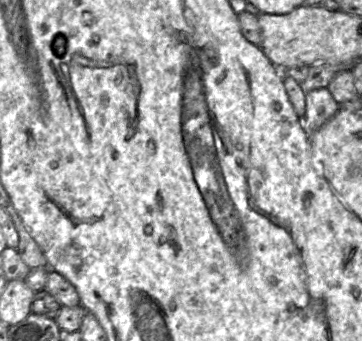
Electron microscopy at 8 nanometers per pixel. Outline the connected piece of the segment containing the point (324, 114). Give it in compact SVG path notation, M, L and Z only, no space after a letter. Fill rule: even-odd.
M328 88L306 91L305 115L302 120L308 136L330 120L339 109Z

